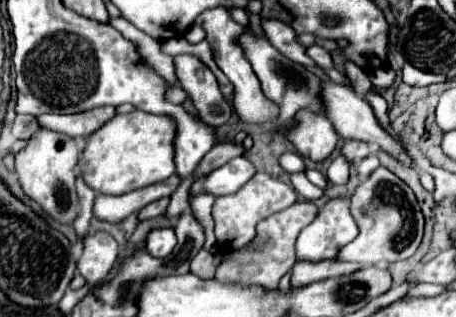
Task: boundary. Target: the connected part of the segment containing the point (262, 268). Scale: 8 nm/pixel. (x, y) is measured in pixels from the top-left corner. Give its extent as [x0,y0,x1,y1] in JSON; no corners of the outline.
[216,201,318,291]

